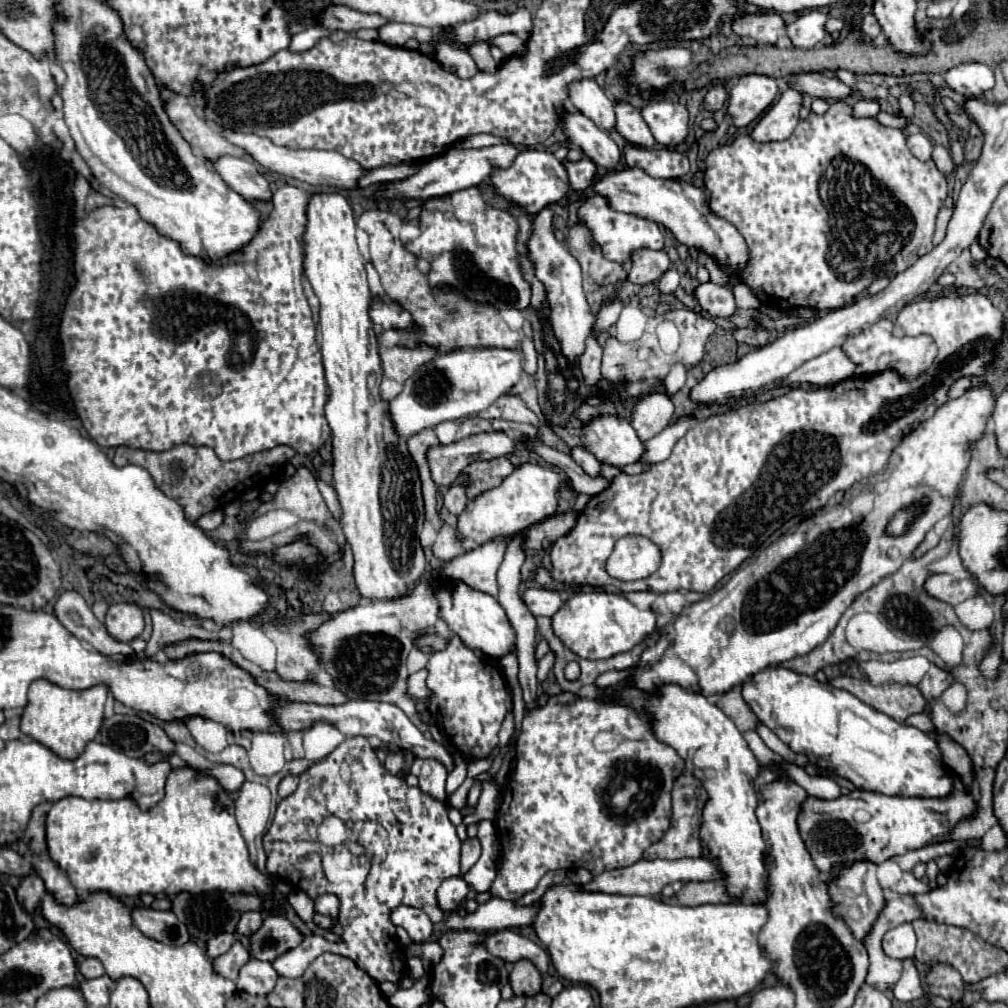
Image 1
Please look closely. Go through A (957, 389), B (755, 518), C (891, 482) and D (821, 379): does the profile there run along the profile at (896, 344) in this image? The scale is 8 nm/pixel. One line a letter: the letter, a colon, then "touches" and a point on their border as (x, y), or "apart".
A: apart
B: touches (896, 371)
C: apart
D: touches (849, 359)

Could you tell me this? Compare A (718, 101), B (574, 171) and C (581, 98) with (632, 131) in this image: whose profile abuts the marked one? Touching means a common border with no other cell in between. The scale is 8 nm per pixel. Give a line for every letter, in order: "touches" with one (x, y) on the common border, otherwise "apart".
A: apart
B: apart
C: touches (615, 115)

